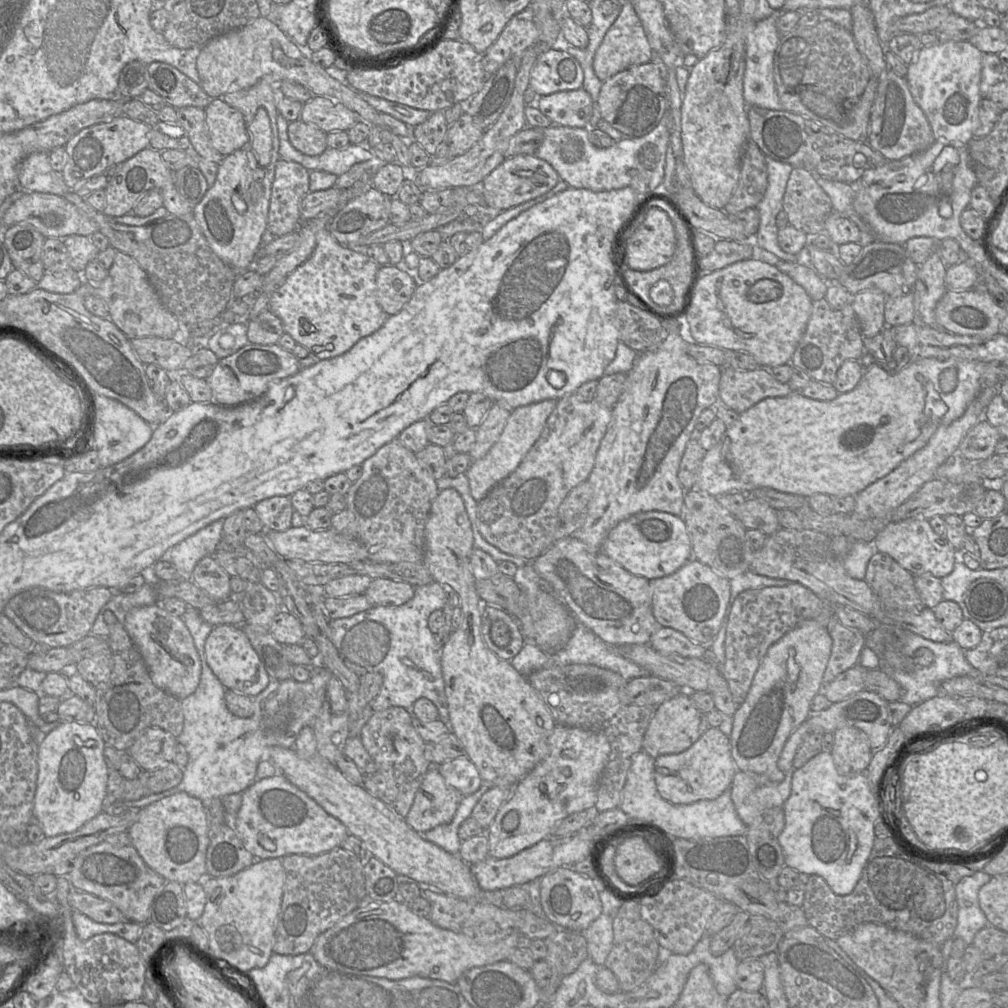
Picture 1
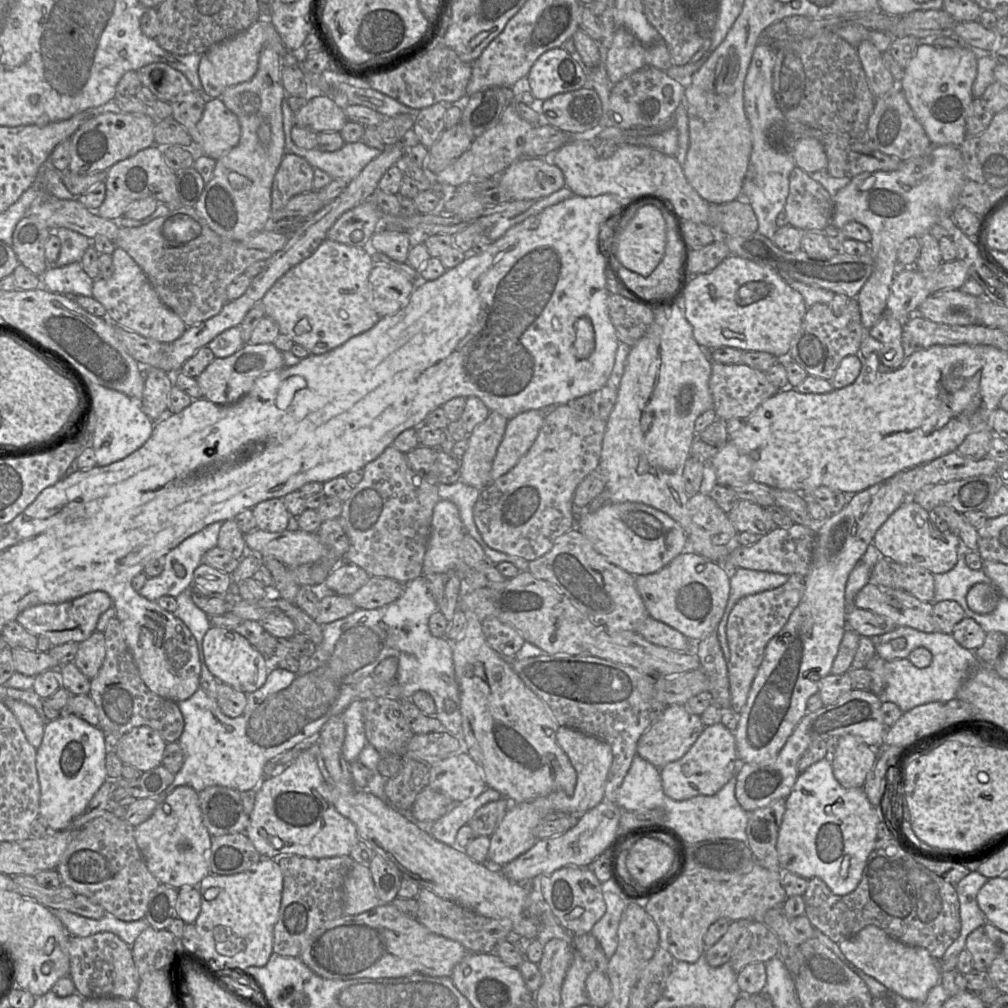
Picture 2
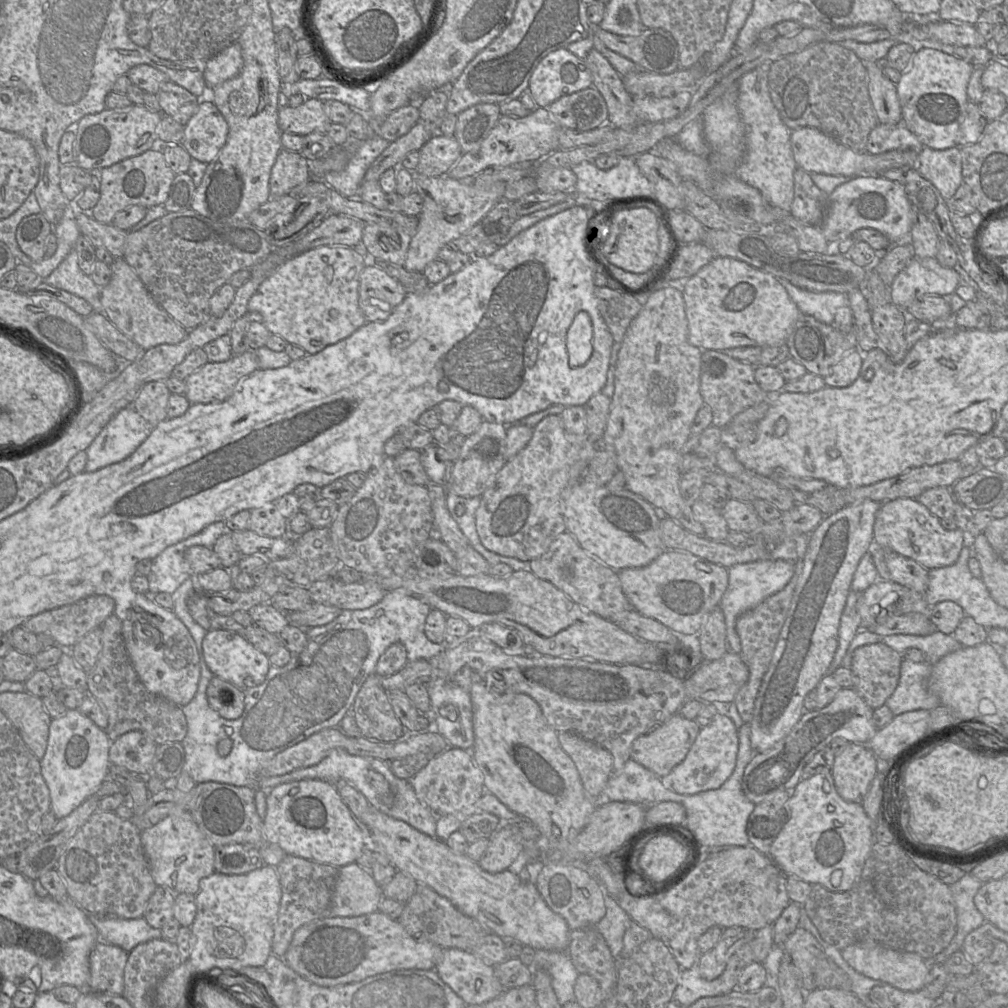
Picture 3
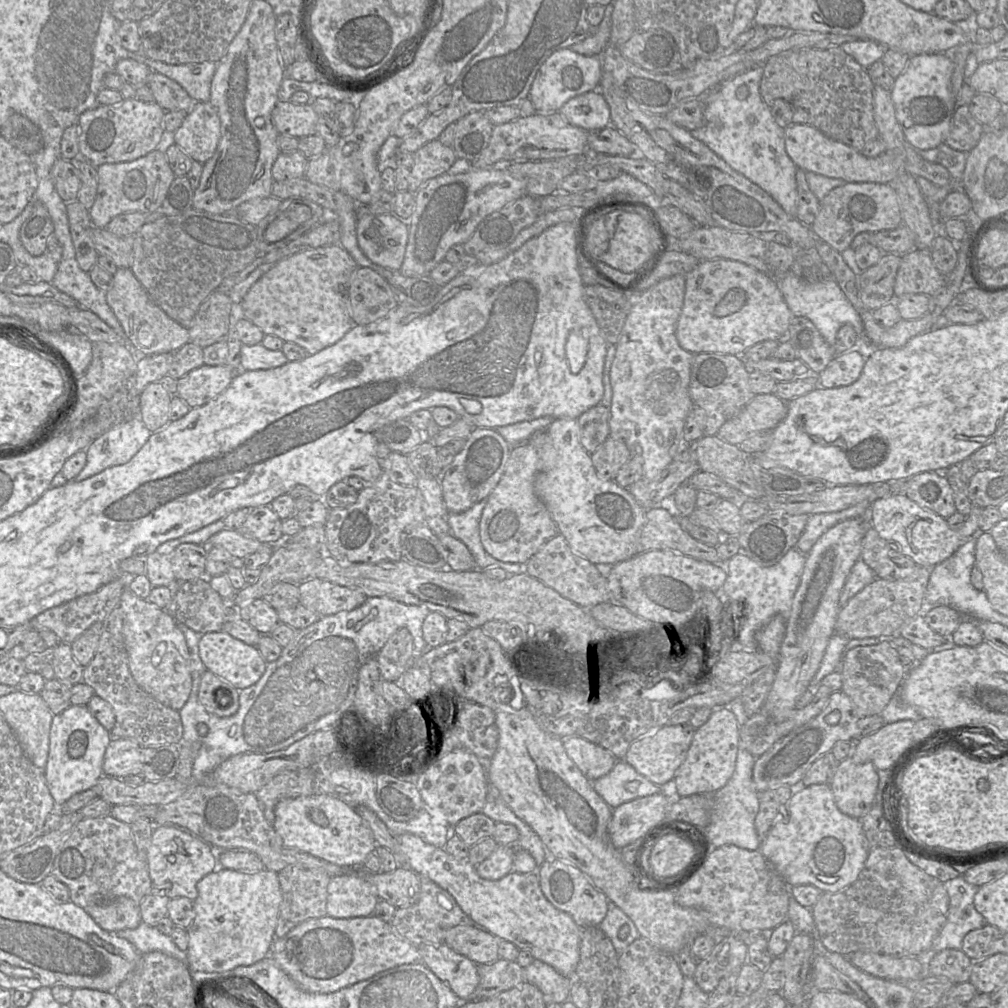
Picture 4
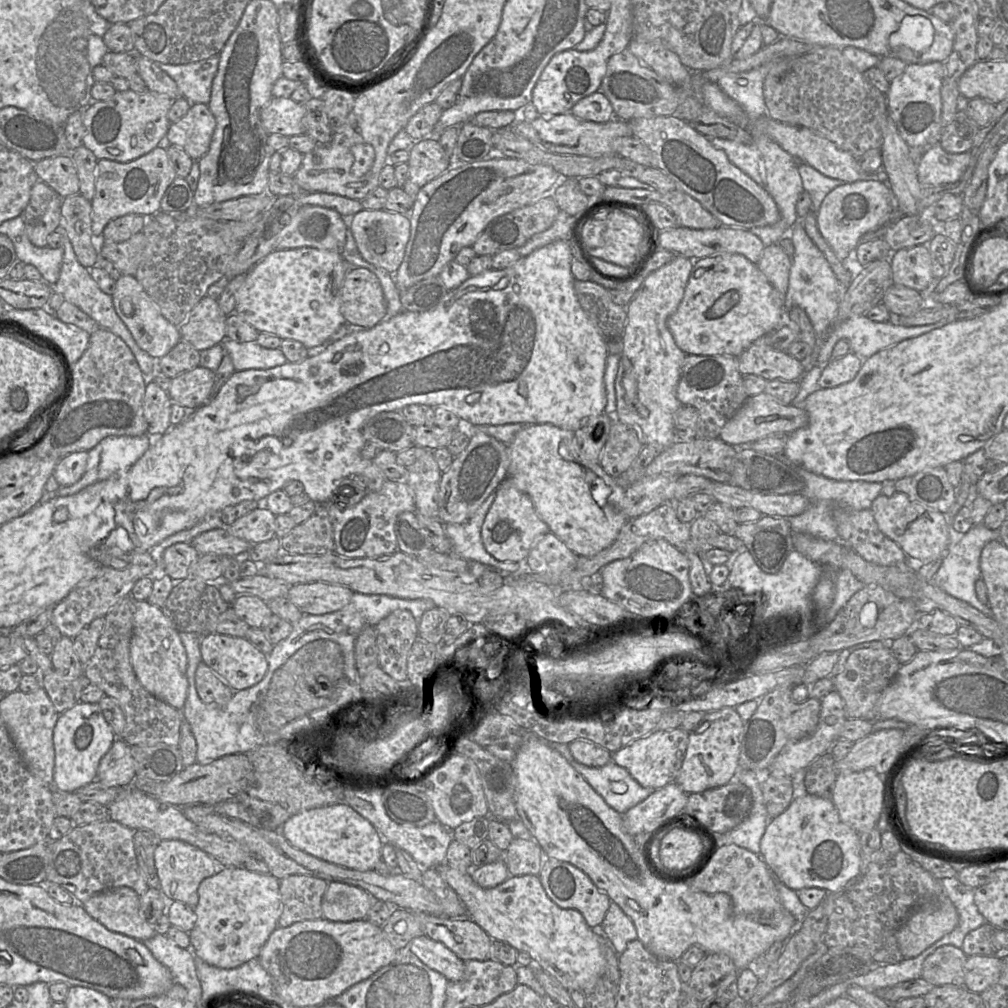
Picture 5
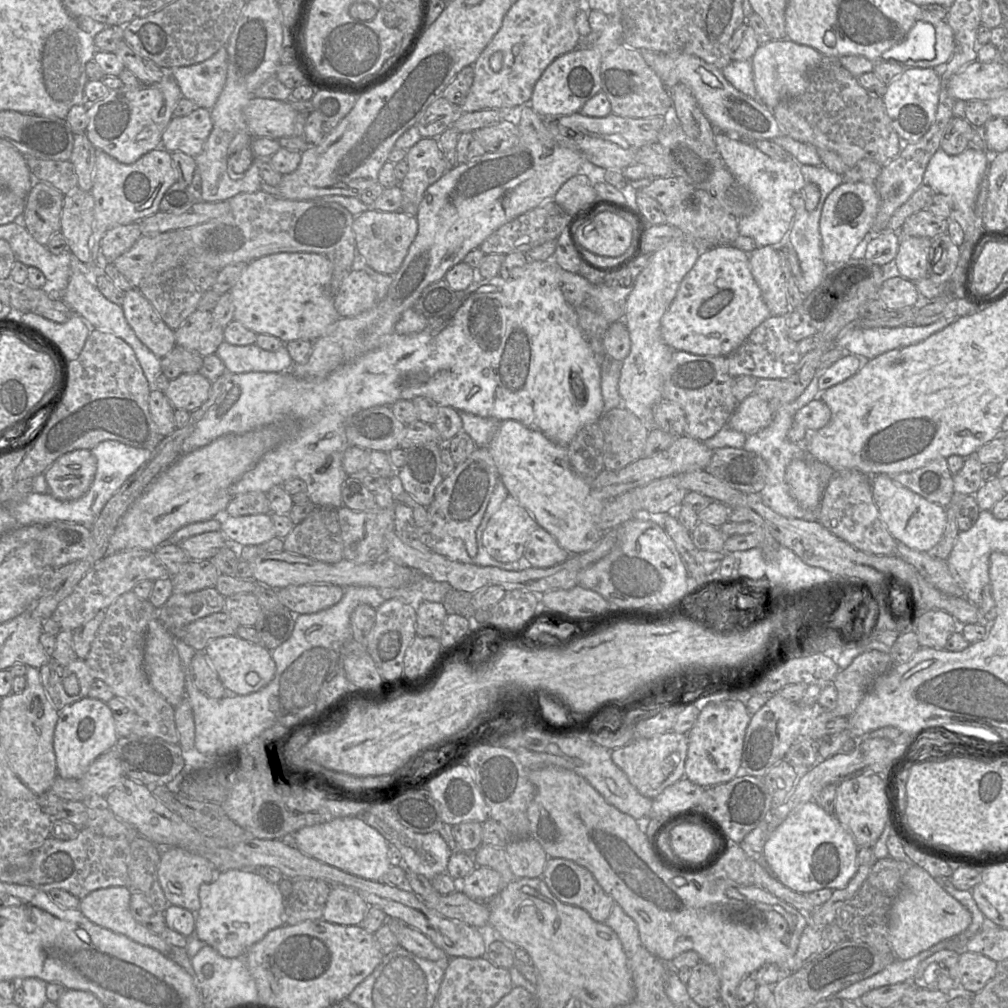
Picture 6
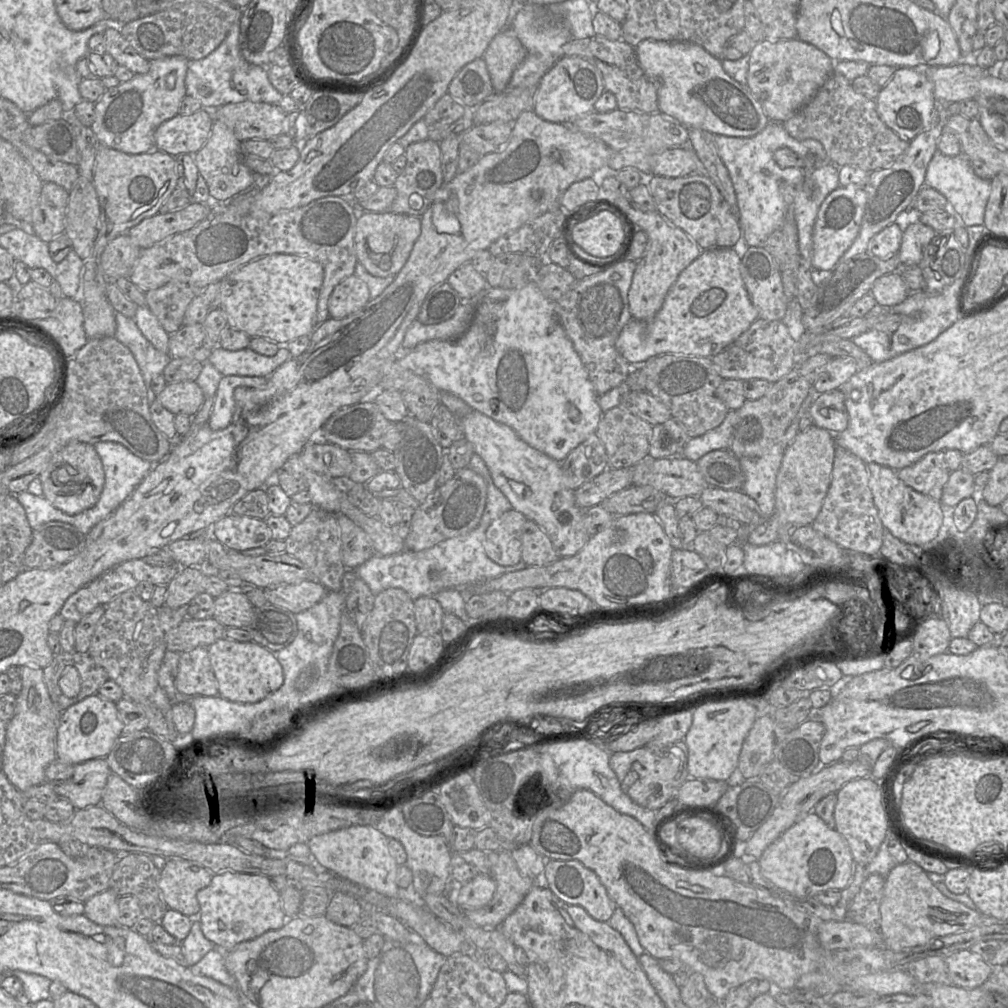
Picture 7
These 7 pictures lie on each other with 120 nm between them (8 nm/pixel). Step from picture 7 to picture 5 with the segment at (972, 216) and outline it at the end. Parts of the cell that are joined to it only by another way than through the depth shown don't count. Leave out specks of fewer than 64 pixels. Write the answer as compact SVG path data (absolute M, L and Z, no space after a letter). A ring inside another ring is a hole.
M936 144L919 159L918 180L922 186L954 183L964 174L969 161L969 152L948 153L940 144Z

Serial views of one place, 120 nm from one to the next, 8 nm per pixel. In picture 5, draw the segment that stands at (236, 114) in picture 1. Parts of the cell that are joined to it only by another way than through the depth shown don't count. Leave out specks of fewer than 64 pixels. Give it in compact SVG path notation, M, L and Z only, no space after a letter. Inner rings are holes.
M194 103L181 119L170 123L166 137L170 144L181 147L198 161L207 153L215 127L216 120L208 105Z

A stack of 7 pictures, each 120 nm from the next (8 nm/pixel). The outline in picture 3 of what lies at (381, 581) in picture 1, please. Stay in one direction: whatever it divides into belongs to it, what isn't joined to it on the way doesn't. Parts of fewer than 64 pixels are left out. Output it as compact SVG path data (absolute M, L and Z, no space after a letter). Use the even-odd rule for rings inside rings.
M334 575L315 581L308 587L314 603L341 610L369 608L382 600L386 591L371 579L344 582Z

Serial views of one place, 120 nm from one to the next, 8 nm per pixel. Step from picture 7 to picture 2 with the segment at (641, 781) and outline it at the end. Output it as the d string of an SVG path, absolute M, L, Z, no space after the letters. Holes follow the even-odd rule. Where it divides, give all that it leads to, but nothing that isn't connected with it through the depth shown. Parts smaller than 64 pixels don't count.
M686 705L666 706L662 714L641 735L637 743L637 754L657 768L680 759L691 748L705 728L701 717L690 712Z

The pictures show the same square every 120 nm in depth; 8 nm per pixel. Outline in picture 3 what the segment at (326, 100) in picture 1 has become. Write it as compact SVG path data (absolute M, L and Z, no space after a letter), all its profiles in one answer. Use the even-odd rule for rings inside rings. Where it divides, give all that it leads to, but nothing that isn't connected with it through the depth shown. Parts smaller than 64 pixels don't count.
M308 98L297 107L279 107L278 126L282 132L306 136L312 132L327 134L332 122L327 117L323 101Z

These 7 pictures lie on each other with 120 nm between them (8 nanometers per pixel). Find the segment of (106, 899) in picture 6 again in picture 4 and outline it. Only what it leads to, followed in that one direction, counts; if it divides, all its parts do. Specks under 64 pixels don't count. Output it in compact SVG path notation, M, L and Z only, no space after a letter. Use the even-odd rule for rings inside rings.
M127 897L97 903L85 910L102 929L108 932L134 929L142 922L139 905Z

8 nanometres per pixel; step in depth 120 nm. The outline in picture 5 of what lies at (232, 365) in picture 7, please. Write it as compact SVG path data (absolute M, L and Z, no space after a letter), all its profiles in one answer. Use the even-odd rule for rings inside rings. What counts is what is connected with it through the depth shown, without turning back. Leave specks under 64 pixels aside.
M225 339L222 343L225 354L232 359L235 371L247 369L270 369L287 362L279 348L269 349L255 342L239 343Z

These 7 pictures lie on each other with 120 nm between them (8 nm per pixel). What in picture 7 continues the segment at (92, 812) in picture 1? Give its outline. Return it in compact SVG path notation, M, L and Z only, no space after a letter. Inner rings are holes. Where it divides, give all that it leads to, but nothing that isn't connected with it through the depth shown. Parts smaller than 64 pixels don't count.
M97 694L71 705L60 715L56 739L56 758L66 764L106 758L122 735L123 723L119 719L116 703Z

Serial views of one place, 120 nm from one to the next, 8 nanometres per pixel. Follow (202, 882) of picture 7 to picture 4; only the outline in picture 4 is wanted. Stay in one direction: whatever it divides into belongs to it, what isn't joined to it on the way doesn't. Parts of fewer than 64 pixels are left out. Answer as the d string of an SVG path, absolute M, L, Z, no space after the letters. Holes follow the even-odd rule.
M156 825L146 852L146 863L153 886L163 890L170 899L187 897L195 900L198 895L197 883L207 874L224 869L218 861L215 849L196 835L173 825Z

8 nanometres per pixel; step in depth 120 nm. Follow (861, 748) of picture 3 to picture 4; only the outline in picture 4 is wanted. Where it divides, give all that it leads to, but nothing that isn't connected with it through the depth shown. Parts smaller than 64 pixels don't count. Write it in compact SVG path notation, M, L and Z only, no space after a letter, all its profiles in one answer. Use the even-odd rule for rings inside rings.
M850 756L838 763L830 783L838 809L856 819L861 819L872 807L878 788L878 770L871 762L857 763Z

